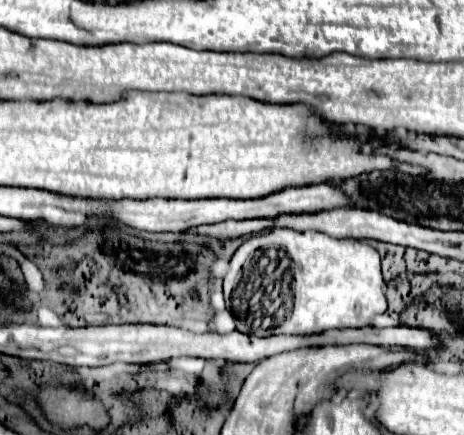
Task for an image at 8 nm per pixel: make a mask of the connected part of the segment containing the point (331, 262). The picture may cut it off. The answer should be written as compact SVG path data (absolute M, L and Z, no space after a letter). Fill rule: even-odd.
M278 226L278 230L266 230L262 234L254 234L252 238L244 240L242 246L234 252L232 260L230 260L230 266L228 266L228 272L224 276L224 300L226 300L226 308L228 310L236 310L236 328L240 332L246 332L246 334L256 334L256 336L270 336L270 334L300 334L300 336L306 336L306 334L318 334L318 332L324 332L324 330L334 330L334 328L362 328L362 326L370 326L370 320L372 316L376 316L378 312L384 312L386 310L386 284L382 280L382 272L380 272L380 256L378 252L366 244L366 242L360 242L360 240L354 240L354 238L346 238L346 240L338 240L338 238L332 238L328 234L322 234L322 232L316 232L316 230L306 230L306 232L298 232L298 230L290 230L290 228L282 228ZM256 278L292 278L290 282L290 298L284 298L284 282L282 280L274 280L274 282L264 282L262 286L256 284ZM264 294L274 294L274 302L270 302L270 296L268 296L268 302L264 306Z

